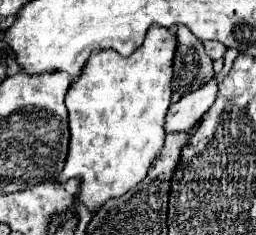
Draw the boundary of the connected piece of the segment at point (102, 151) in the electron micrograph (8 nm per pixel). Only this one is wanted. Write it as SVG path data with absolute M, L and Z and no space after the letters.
M150 27L142 47L126 59L116 51L102 51L92 55L88 65L84 67L84 73L70 87L66 95L66 107L70 115L70 151L66 165L60 173L60 181L82 177L76 203L82 201L86 207L96 211L108 199L120 197L146 177L152 159L164 145L164 117L172 95L170 83L174 53L176 33L164 27Z

